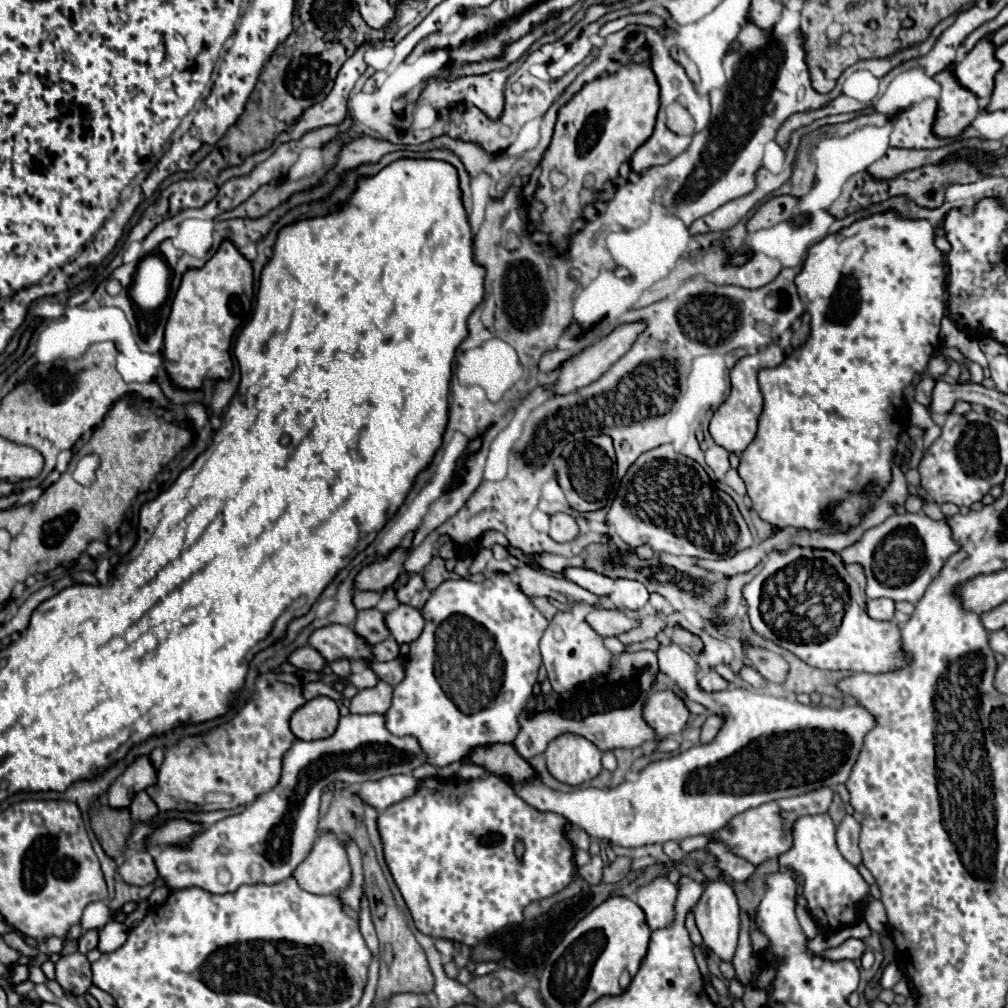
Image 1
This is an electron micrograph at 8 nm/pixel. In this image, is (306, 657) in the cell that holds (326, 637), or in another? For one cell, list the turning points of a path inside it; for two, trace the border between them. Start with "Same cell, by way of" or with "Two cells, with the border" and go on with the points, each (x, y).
Two cells, with the border (309, 646), (319, 651), (329, 664)

